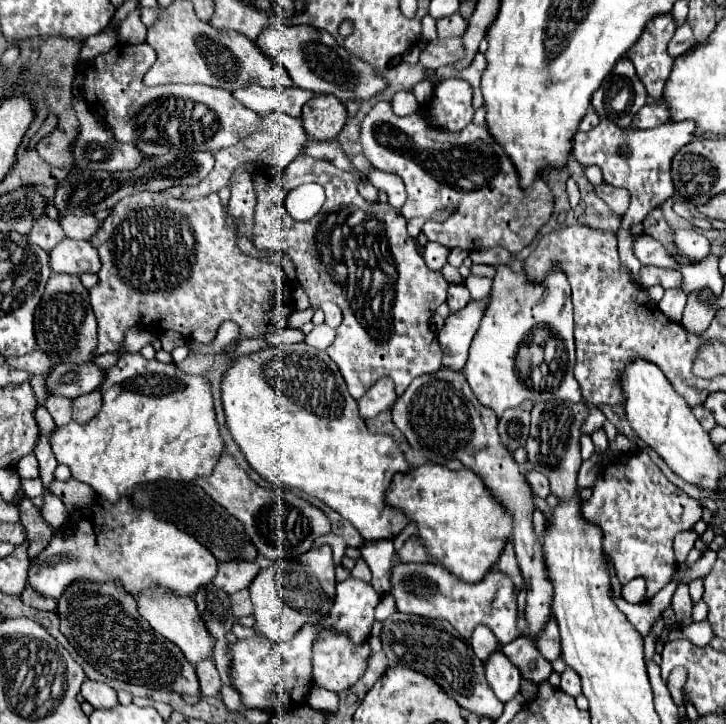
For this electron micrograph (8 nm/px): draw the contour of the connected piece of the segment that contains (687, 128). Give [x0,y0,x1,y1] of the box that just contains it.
[573,120,697,287]

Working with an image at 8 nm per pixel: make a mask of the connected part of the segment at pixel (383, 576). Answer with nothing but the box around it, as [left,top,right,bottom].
[361,540,395,594]

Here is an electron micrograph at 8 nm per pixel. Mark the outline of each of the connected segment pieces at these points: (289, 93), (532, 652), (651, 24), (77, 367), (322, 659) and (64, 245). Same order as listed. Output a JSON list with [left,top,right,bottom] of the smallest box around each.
[[235,84,315,118],[503,636,551,686],[625,12,677,100],[47,360,105,398],[313,630,371,692],[51,238,101,274]]

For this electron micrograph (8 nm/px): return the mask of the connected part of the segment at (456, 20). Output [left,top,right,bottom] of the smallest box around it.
[437,14,467,40]

